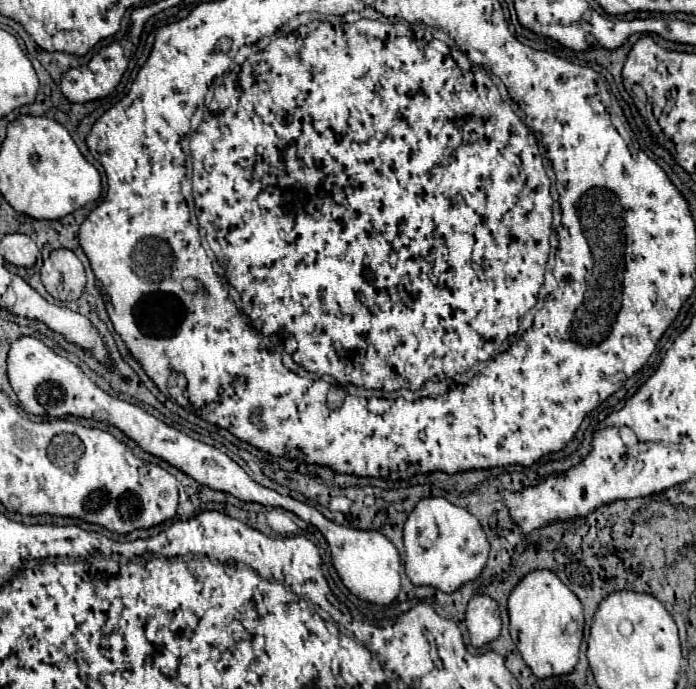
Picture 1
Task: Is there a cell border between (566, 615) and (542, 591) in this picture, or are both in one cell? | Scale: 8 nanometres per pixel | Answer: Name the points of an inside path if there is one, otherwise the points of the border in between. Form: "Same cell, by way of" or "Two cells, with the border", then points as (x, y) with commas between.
Same cell, by way of (551, 604)

